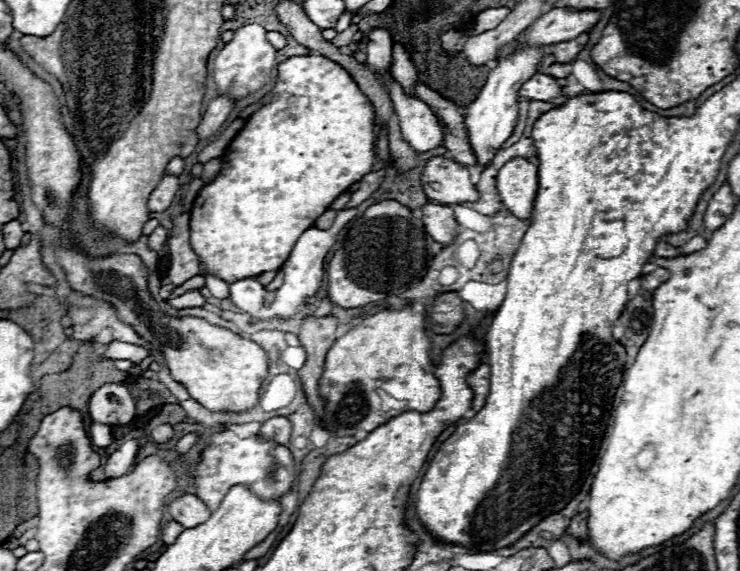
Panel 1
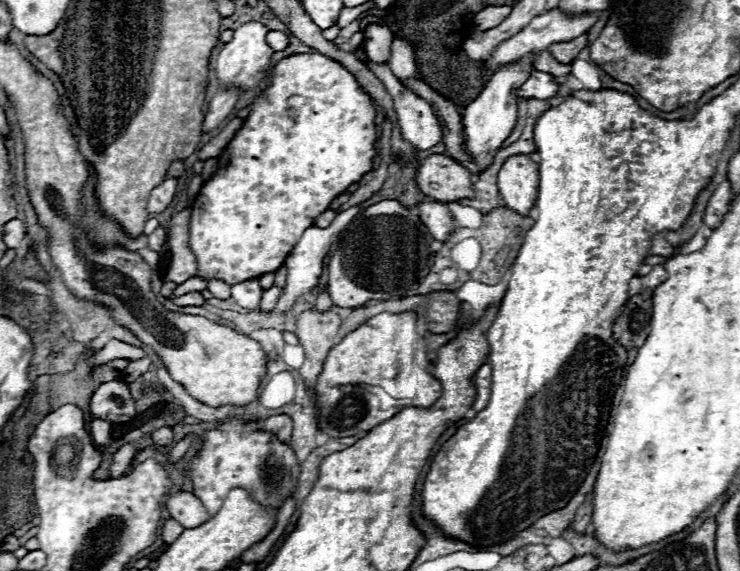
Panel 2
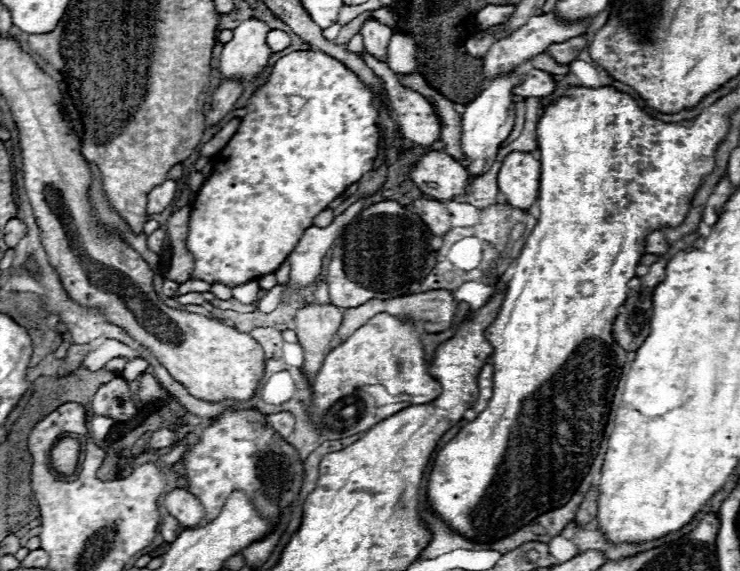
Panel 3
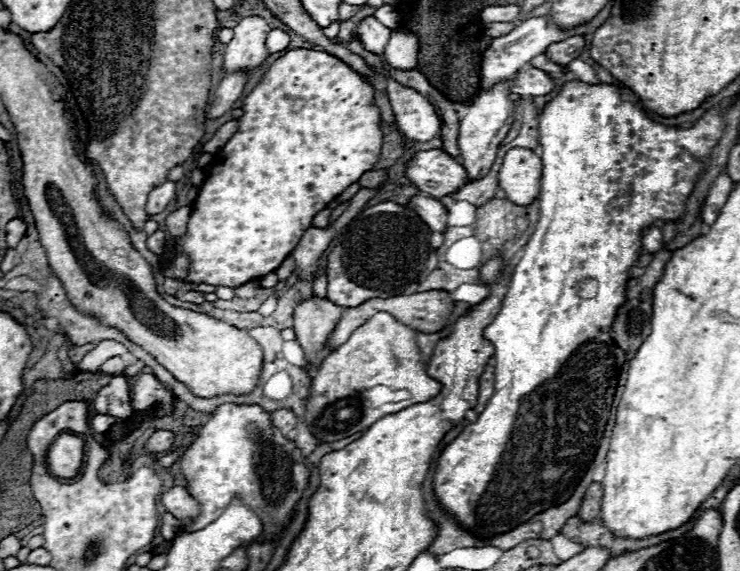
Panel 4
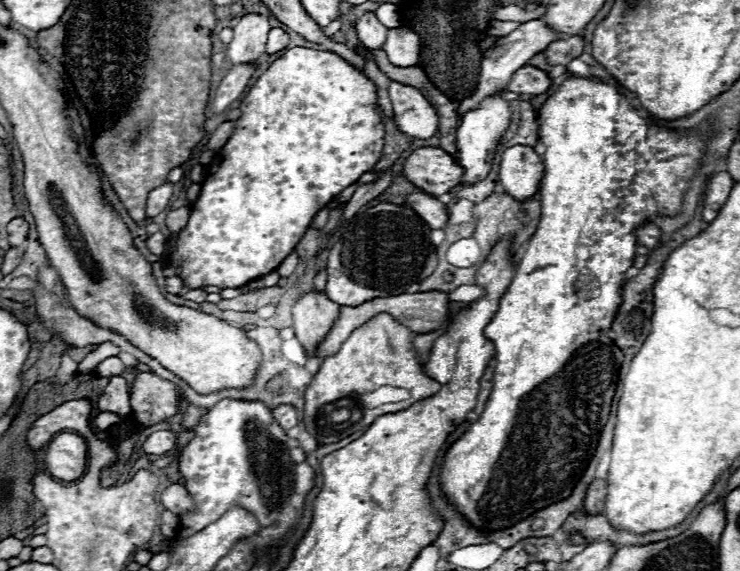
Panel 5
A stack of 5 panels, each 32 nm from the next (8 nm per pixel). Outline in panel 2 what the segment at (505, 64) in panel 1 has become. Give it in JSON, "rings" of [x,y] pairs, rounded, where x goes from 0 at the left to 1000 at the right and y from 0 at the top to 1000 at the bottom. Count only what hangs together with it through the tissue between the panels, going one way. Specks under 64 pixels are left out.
{"rings":[[[716,95],[716,98],[705,102],[700,112],[689,112],[684,119],[676,119],[673,126],[668,126],[665,137],[659,140],[657,154],[649,161],[649,168],[641,179],[635,179],[624,200],[630,266],[635,270],[638,287],[643,291],[646,301],[662,294],[662,284],[668,284],[668,270],[676,263],[678,249],[689,238],[689,231],[697,217],[697,193],[700,193],[697,189],[697,154],[703,154],[708,147],[708,140],[714,137],[722,102],[724,102],[724,95]]]}

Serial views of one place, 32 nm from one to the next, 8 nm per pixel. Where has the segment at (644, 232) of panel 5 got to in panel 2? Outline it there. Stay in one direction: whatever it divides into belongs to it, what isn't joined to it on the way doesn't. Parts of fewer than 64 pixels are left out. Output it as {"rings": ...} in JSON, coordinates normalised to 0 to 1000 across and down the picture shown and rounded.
{"rings":[[[884,410],[884,413],[881,413],[878,445],[886,445],[886,448],[905,448],[905,445],[908,445],[908,431],[897,420],[895,410]]]}

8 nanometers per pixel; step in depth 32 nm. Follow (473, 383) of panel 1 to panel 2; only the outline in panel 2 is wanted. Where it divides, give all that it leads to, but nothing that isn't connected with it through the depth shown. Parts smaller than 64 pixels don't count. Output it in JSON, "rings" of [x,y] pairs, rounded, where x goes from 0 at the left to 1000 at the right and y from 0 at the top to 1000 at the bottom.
{"rings":[[[654,637],[654,641],[649,641],[649,648],[643,651],[643,658],[641,658],[641,673],[643,673],[643,701],[641,701],[641,718],[643,722],[649,722],[649,718],[654,718],[657,715],[657,704],[659,704],[659,697],[662,697],[662,676],[665,676],[665,641],[662,637]]]}

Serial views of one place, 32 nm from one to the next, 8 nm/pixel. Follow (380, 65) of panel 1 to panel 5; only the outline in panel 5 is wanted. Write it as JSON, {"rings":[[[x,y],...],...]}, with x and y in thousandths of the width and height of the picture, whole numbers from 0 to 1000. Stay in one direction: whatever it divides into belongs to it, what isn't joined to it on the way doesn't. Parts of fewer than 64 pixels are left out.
{"rings":[[[495,21],[484,32],[481,56],[484,56],[484,67],[492,74],[492,81],[497,81],[500,88],[508,88],[508,84],[519,81],[524,49],[519,42],[514,42],[514,35],[508,32],[505,21]]]}

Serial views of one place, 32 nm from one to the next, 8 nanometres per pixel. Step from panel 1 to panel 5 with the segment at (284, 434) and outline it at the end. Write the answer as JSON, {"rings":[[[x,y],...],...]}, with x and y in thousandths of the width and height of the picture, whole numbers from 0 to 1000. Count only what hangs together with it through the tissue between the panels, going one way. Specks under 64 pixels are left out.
{"rings":[[[378,708],[376,715],[370,715],[370,736],[384,750],[384,753],[392,753],[403,743],[403,722],[397,711],[392,708]]]}

